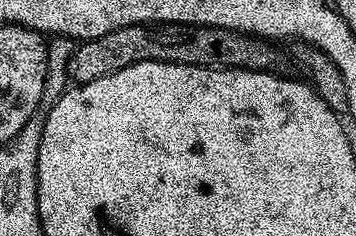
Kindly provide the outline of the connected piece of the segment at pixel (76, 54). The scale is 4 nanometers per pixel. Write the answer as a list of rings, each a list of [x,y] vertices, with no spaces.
[[[140,23],[115,29],[115,33],[107,33],[103,37],[78,42],[69,58],[69,78],[77,85],[99,81],[99,77],[107,77],[139,61],[186,63],[196,67],[244,67],[247,71],[264,71],[274,66],[272,64],[273,47],[272,42],[258,39],[255,35],[245,35],[241,31],[228,31],[222,27],[191,27],[188,23]]]

